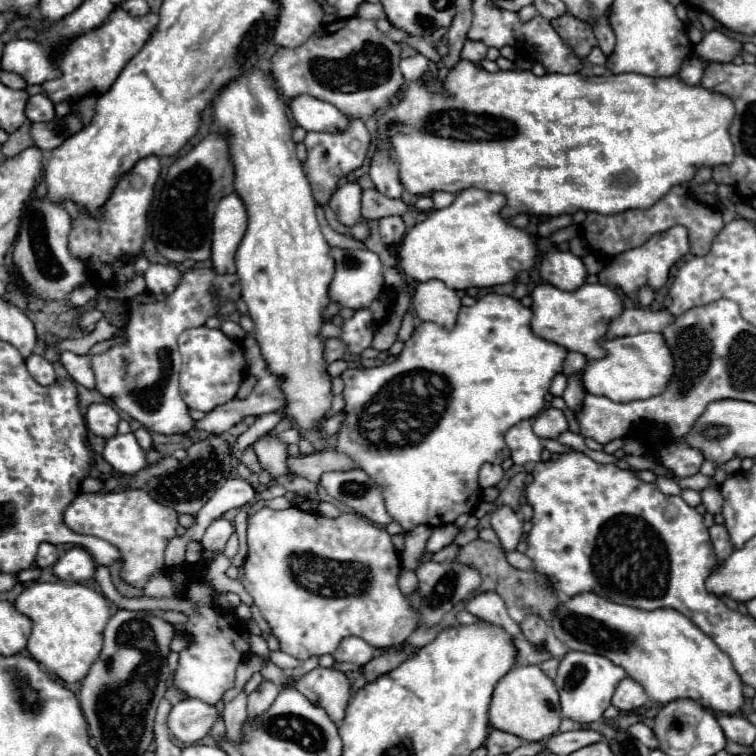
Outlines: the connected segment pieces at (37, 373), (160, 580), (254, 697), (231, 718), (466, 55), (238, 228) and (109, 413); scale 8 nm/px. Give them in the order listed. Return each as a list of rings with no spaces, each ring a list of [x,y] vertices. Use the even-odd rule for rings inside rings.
[[[31,355],[27,359],[27,371],[31,377],[41,383],[41,385],[51,385],[55,381],[55,371],[53,365],[43,357],[43,355]]]
[[[159,573],[159,575],[151,577],[143,589],[143,595],[147,595],[147,597],[173,597],[175,591],[173,591],[171,579],[167,577],[167,573]]]
[[[263,679],[261,685],[249,693],[249,719],[255,719],[255,715],[261,715],[263,711],[267,711],[267,707],[271,707],[279,691],[281,689],[273,681]]]
[[[239,691],[229,703],[223,707],[223,721],[227,727],[227,735],[233,741],[239,741],[239,727],[247,719],[247,693]]]
[[[467,41],[463,51],[461,51],[461,59],[467,61],[483,61],[487,55],[487,45],[483,41]]]
[[[237,193],[223,197],[213,217],[211,261],[217,273],[235,273],[235,251],[247,229],[247,211]]]
[[[93,403],[87,409],[85,419],[87,419],[87,429],[99,437],[109,439],[117,433],[119,413],[109,403]]]

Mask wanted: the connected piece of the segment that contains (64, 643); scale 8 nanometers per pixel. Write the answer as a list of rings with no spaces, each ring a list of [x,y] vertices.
[[[31,583],[17,597],[15,607],[33,619],[27,649],[49,673],[65,683],[81,681],[101,653],[103,629],[111,617],[107,599],[89,585],[81,583]]]

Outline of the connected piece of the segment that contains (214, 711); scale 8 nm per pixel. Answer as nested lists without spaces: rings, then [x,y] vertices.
[[[183,699],[169,713],[169,731],[183,743],[195,743],[205,737],[219,719],[219,709],[201,699]]]

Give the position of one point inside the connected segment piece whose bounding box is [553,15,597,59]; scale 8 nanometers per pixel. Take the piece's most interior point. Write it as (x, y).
(577, 34)

